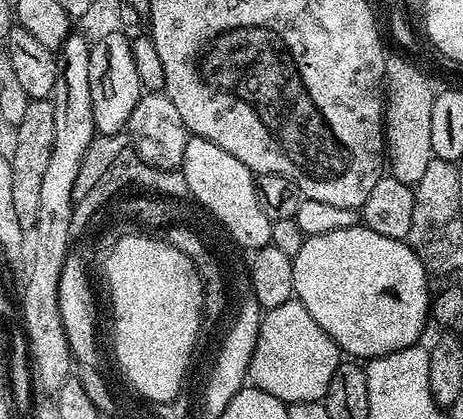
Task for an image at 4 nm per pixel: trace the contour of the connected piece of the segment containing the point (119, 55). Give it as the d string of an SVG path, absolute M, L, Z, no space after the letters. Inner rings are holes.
M118 30L91 44L90 105L94 105L94 125L101 135L121 134L127 128L130 113L134 113L134 105L138 105L142 94L138 73L134 70L132 39L124 35L127 34L123 30Z

